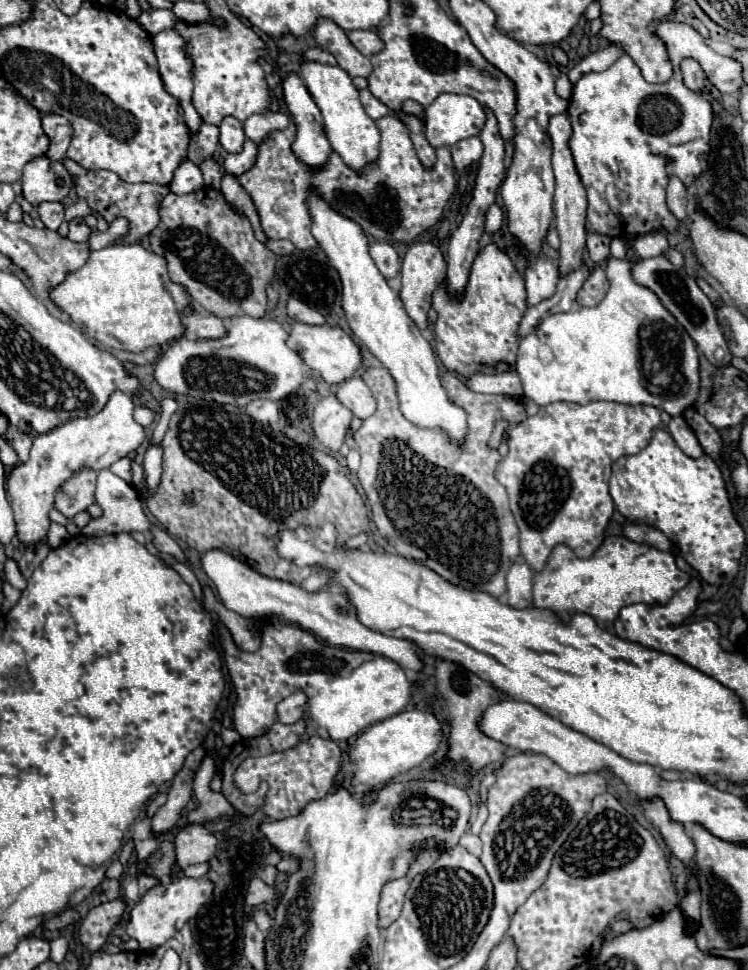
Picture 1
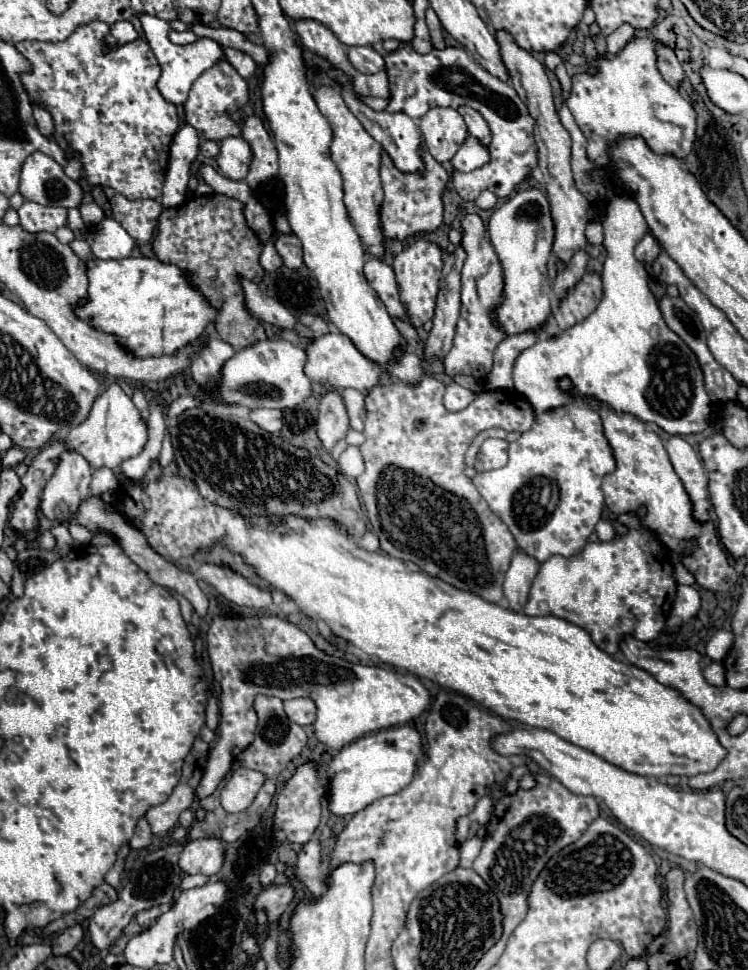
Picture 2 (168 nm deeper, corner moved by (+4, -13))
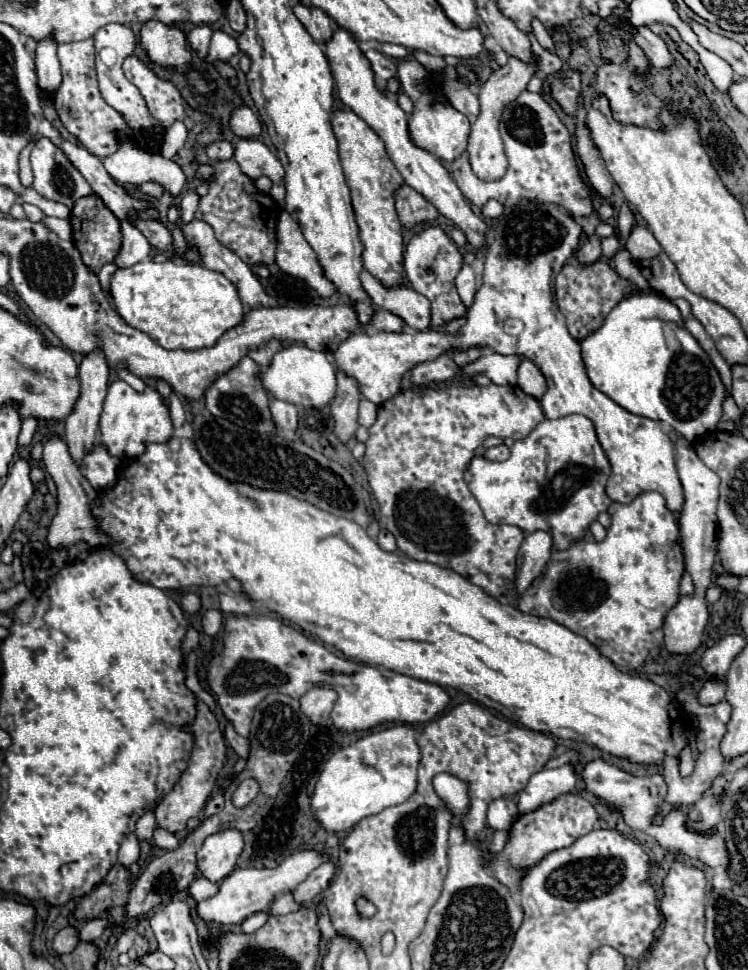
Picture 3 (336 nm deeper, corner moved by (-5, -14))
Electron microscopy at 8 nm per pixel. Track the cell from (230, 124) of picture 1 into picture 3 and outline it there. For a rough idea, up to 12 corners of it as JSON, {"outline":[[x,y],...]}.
{"outline":[[242,138],[234,160],[256,180],[272,180],[270,196],[284,208],[284,168],[266,144]]}

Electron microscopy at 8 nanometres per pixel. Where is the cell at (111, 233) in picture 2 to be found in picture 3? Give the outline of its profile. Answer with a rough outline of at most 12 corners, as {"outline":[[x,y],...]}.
{"outline":[[122,220],[118,268],[134,266],[150,254],[150,244],[128,220]]}

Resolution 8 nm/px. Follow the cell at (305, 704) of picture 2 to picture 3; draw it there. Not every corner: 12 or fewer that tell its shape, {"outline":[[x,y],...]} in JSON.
{"outline":[[312,688],[300,698],[310,722],[328,720],[336,702],[330,688]]}

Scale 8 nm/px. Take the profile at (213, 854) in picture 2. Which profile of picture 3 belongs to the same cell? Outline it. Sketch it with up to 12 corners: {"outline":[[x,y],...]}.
{"outline":[[238,830],[208,836],[198,870],[218,884],[236,868],[244,840]]}

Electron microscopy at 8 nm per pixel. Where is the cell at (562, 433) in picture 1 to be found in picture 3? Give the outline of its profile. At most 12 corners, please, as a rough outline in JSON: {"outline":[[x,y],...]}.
{"outline":[[582,414],[464,478],[492,524],[582,540],[612,500]]}

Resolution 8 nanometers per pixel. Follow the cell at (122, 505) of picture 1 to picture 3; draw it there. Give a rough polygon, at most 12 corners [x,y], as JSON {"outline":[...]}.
{"outline":[[104,446],[84,458],[84,476],[94,490],[116,484],[118,458]]}

